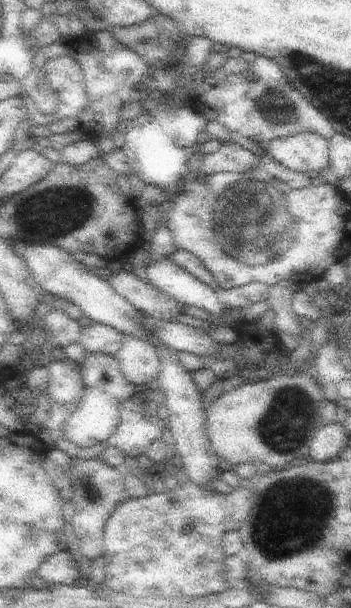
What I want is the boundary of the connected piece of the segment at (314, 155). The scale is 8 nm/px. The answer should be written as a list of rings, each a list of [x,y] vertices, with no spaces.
[[[315,132],[274,139],[267,148],[281,165],[296,172],[319,172],[331,166],[329,140]]]

